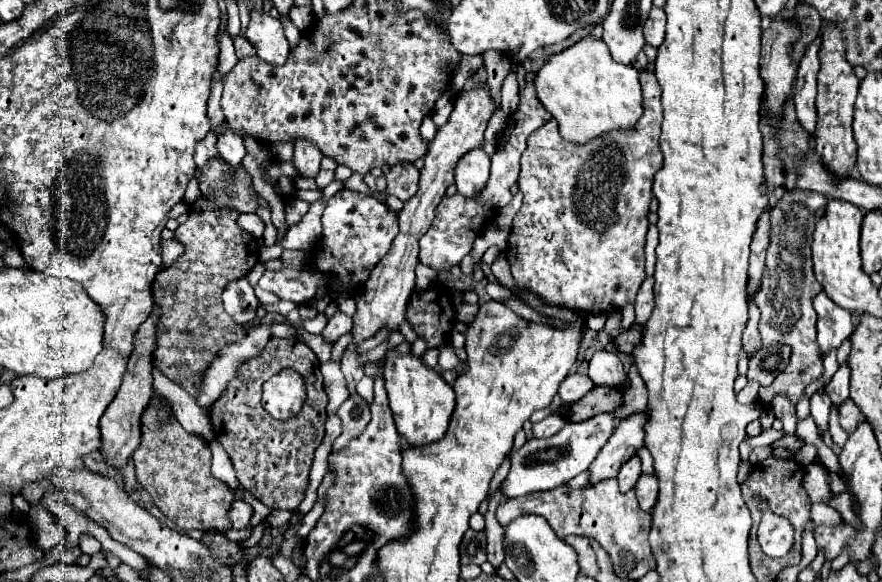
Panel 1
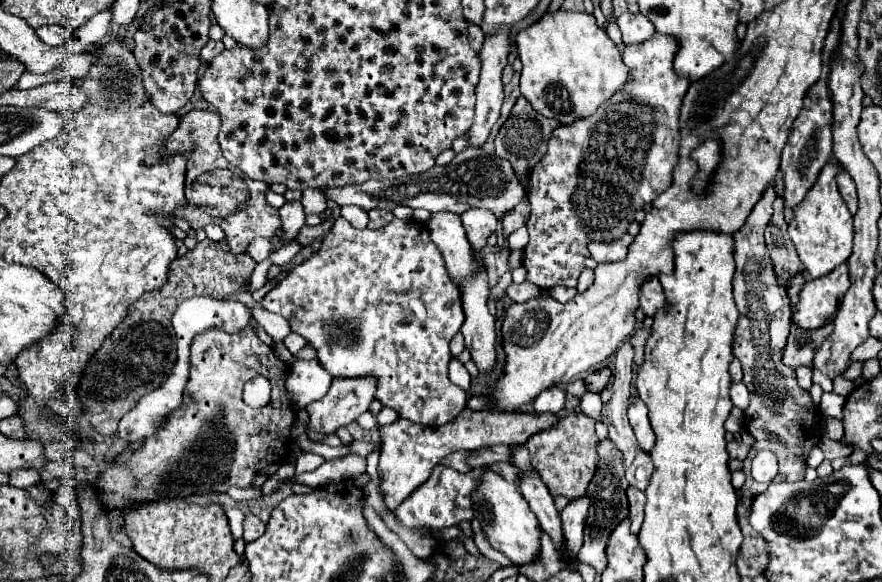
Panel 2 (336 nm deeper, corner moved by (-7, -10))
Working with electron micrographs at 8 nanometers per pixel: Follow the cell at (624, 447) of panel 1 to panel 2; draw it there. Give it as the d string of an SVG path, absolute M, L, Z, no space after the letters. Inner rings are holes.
M582 497L580 501L570 501L562 515L562 551L558 553L558 559L562 565L570 565L576 561L578 549L582 547L582 531L584 531L584 521L588 515L588 505L590 499Z

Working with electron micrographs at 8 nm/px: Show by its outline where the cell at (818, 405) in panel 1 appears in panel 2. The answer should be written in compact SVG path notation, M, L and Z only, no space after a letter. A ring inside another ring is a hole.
M796 367L794 371L796 371L798 385L804 389L810 389L812 387L812 369L810 367Z

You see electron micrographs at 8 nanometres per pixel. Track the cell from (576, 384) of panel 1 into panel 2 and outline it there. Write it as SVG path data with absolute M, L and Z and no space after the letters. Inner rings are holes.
M552 387L534 399L534 409L536 413L546 413L546 411L558 413L564 409L564 401L566 401L566 393L560 387Z

